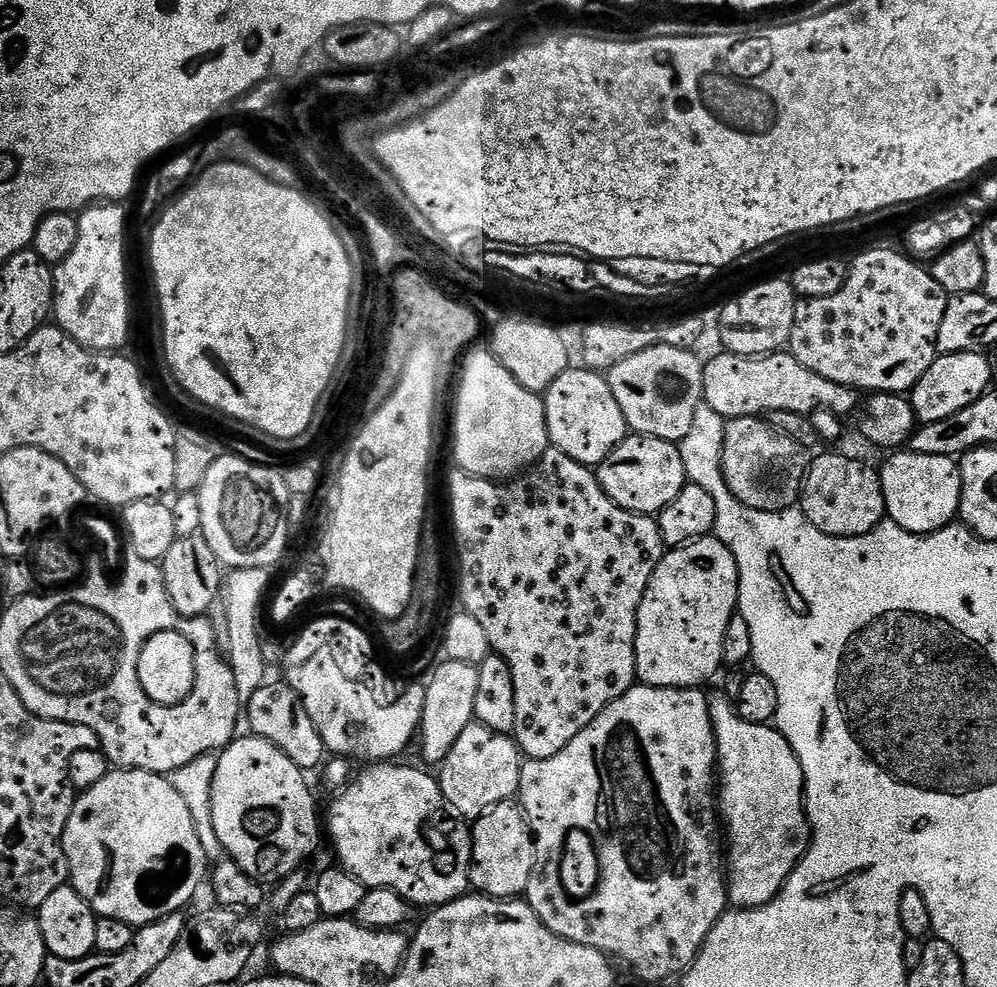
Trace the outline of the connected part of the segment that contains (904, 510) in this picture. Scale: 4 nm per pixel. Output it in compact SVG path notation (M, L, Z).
M900 450L879 469L887 519L916 536L947 528L960 515L960 466L953 457Z

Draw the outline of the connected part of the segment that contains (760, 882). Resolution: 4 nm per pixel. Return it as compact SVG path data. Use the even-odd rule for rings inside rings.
M722 690L707 693L708 709L716 735L718 761L718 812L726 829L728 902L733 909L761 908L773 900L808 852L812 825L804 807L802 766L784 735L766 724L751 724L736 714L733 701Z

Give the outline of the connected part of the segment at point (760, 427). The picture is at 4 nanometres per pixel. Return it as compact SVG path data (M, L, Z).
M743 416L727 421L724 425L724 445L720 459L720 471L726 486L747 508L759 512L786 512L795 509L800 502L800 492L784 492L797 487L798 476L792 469L793 445L776 431L767 419Z

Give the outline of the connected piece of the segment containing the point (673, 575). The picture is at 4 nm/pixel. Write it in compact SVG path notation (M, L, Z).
M715 535L665 551L636 615L637 681L655 688L704 686L724 664L722 638L730 618L737 615L739 599L738 566Z

